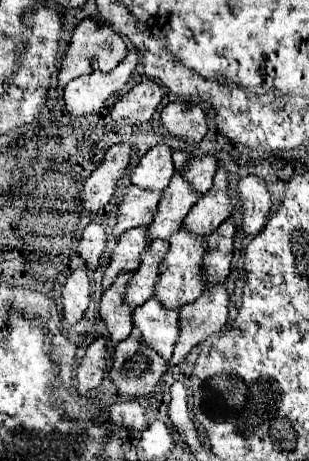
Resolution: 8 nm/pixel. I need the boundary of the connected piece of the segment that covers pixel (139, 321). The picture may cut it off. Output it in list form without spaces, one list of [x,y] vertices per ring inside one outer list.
[[[150,298],[132,312],[132,326],[140,330],[142,344],[154,348],[164,360],[170,360],[178,340],[178,310],[166,310]]]

